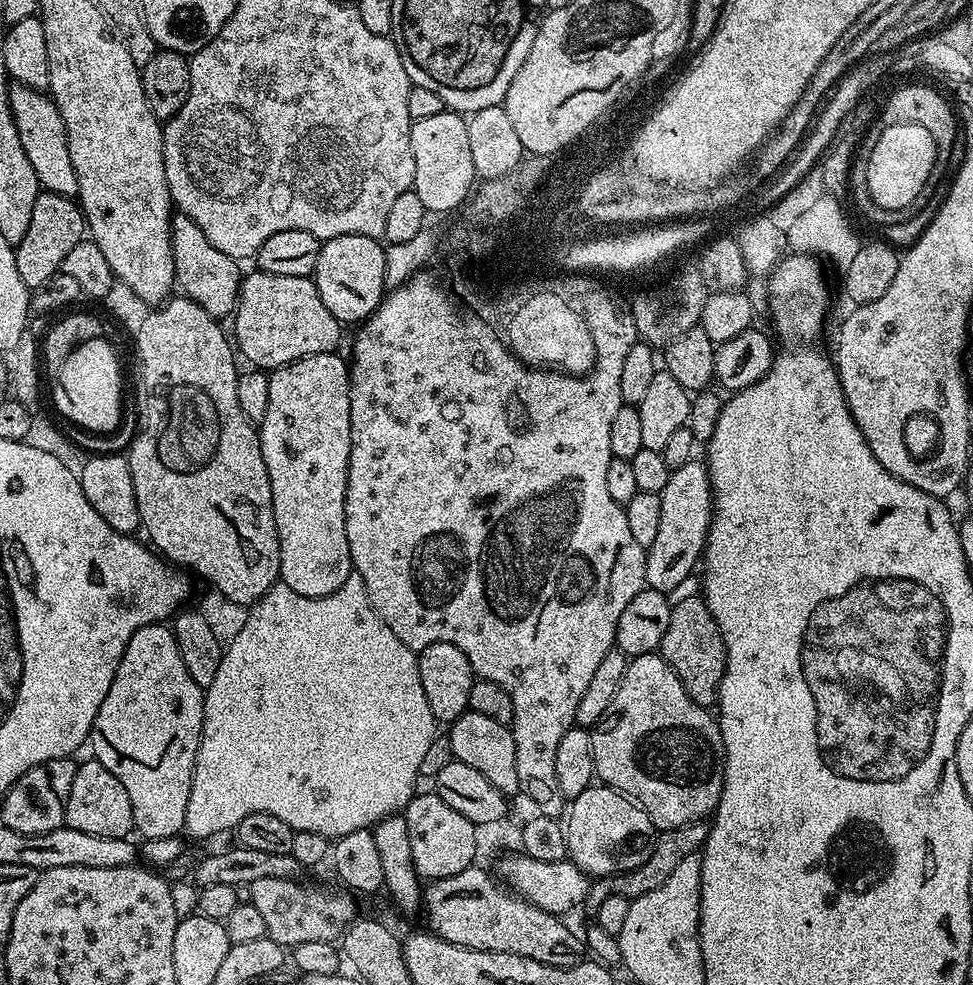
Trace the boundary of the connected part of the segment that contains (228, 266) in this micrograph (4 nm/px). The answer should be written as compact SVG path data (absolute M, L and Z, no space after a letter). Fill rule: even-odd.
M173 215L170 246L174 254L174 270L179 291L188 299L198 302L202 310L206 310L211 316L231 317L240 298L241 265L222 254L222 250L214 250L214 246L210 246L210 238L206 238L206 234L202 234L202 230L198 230L198 226L188 216Z

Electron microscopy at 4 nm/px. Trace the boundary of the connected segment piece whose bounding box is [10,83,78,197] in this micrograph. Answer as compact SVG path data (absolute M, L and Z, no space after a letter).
M13 83L10 87L10 110L14 114L14 126L18 126L18 138L22 138L26 158L30 158L30 166L34 166L34 174L38 174L41 189L54 194L75 197L78 190L78 178L74 174L74 162L70 162L66 122L62 122L62 114L57 110L51 95L45 94L39 88L28 88L25 84Z

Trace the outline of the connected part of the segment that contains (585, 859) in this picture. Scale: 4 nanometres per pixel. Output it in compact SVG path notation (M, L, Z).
M593 786L571 797L567 809L568 856L589 877L629 872L650 858L654 829L650 818L634 801L607 786Z

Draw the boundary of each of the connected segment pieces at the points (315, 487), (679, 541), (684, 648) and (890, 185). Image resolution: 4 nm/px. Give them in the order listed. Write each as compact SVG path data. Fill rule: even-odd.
M323 352L307 356L284 364L281 368L271 369L268 381L270 382L270 402L266 406L266 418L258 426L262 458L266 462L266 470L270 478L270 494L272 495L272 509L274 522L278 530L278 546L280 547L280 580L290 586L300 596L322 598L326 594L334 594L342 582L354 569L350 558L350 546L346 542L346 518L344 517L344 503L346 502L346 482L348 481L348 463L350 462L350 364L336 352Z
M694 458L682 466L671 469L666 486L660 492L662 519L658 534L646 550L647 587L665 594L672 591L691 574L697 571L704 555L704 544L708 540L708 527L712 521L712 483L708 477L708 465Z
M699 595L684 596L673 603L670 626L666 626L666 634L662 634L658 652L674 670L674 674L678 674L682 686L686 686L686 694L690 694L698 706L711 709L716 704L726 666L726 646L722 642L718 622L714 622L710 610Z
M912 124L883 125L872 149L867 149L868 164L864 166L868 199L875 207L898 210L914 202L926 185L934 167L935 144L930 131Z

